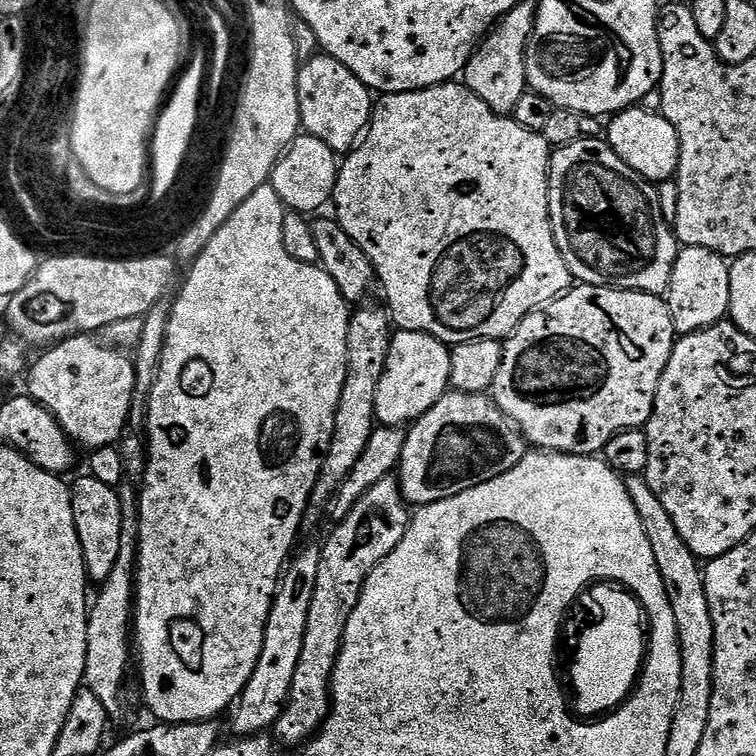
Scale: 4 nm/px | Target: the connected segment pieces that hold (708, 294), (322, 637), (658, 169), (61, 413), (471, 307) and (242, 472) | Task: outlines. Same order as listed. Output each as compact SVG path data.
M681 247L676 254L670 286L666 293L670 318L677 334L701 332L721 323L728 316L730 306L730 264L725 257L705 248Z
M395 475L387 476L382 478L382 482L370 486L370 490L362 494L362 498L358 498L354 510L350 510L350 514L346 514L346 518L335 525L336 529L329 534L328 541L322 544L318 562L318 582L314 586L314 598L310 598L310 614L306 618L306 638L302 642L302 656L298 662L298 670L294 670L292 695L288 698L288 707L280 715L280 721L274 725L275 735L281 745L303 745L328 717L332 671L336 669L336 659L344 641L346 622L350 622L350 614L354 614L358 606L358 598L362 594L366 578L370 578L370 574L382 562L382 558L390 555L398 546L398 542L402 542L409 519L410 508L400 493L399 479Z
M641 106L625 108L607 121L606 139L618 158L622 158L622 162L626 162L626 166L630 166L630 170L637 172L643 180L651 180L658 186L662 181L675 177L680 165L680 135L660 112L647 112Z
M92 334L70 336L60 343L51 345L40 357L31 361L27 369L27 395L38 404L44 405L55 420L62 426L62 430L72 439L73 445L81 449L95 450L107 448L117 443L116 439L127 429L132 415L132 399L136 393L136 366L131 355L111 343L99 344L97 337Z
M463 83L439 84L420 92L389 92L375 101L372 121L362 139L343 157L339 165L331 203L336 204L334 219L340 223L342 230L346 230L346 234L350 234L350 238L354 238L354 242L358 242L358 246L362 246L366 258L370 258L379 287L384 287L384 296L388 299L386 308L390 313L391 323L399 331L429 332L449 346L471 340L503 341L512 335L513 330L531 312L543 308L573 287L572 271L566 266L558 250L550 222L548 167L551 161L550 145L544 141L541 133L526 130L526 126L522 126L514 118L500 116L490 110L490 106L486 106L486 102L482 102L482 98L464 87Z
M271 183L263 184L258 190L254 190L254 194L250 194L250 198L246 198L246 202L242 202L242 206L238 206L238 210L234 210L234 214L230 214L230 218L224 223L222 230L218 230L218 234L214 234L214 238L210 238L206 250L202 250L200 257L191 261L189 268L192 269L189 270L188 277L185 278L184 285L180 288L180 293L174 296L172 313L168 323L168 337L166 338L166 346L162 350L162 362L152 387L152 393L148 395L148 414L146 417L148 469L144 472L144 485L141 483L138 488L140 498L140 541L136 551L136 583L134 585L134 652L137 657L140 655L140 684L144 687L144 704L157 716L155 718L157 721L165 724L198 724L201 720L215 721L216 716L222 715L224 711L227 713L235 705L236 701L240 699L246 682L250 682L250 674L254 674L254 666L258 666L258 654L262 654L262 638L266 630L268 615L272 609L272 599L276 597L276 590L282 579L282 573L297 547L297 545L295 546L296 535L302 532L304 515L308 509L314 486L320 477L320 471L324 465L324 455L330 450L330 442L334 434L334 414L338 406L338 398L342 398L342 382L346 382L346 366L348 365L346 362L346 334L348 333L350 319L350 305L338 290L334 278L330 278L330 274L326 274L326 270L321 268L319 264L298 262L298 258L290 258L290 254L286 254L286 246L282 246L282 218L285 211L284 203L278 198L276 191L272 189Z

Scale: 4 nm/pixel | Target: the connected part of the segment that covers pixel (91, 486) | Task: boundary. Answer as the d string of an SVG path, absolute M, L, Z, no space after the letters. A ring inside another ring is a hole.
M90 474L83 475L70 484L74 526L82 546L84 569L88 571L89 581L99 586L110 578L110 570L114 570L114 561L118 559L118 550L122 550L122 502L117 489L106 486L106 482L98 482L98 478Z

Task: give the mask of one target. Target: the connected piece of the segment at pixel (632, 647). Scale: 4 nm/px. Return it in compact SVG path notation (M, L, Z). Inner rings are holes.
M606 574L582 578L582 582L575 587L574 594L570 595L558 626L557 688L561 689L565 715L573 722L584 725L597 725L598 722L604 722L614 714L624 711L624 708L627 708L634 699L636 690L640 689L651 657L651 650L644 650L644 648L652 648L653 628L651 611L642 612L640 614L642 620L638 624L636 608L647 608L643 596L640 596L627 581Z

